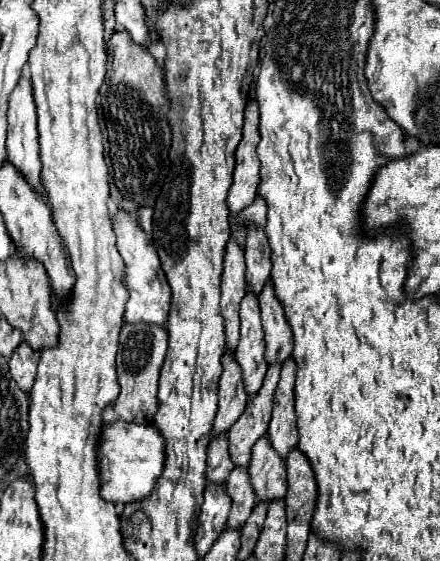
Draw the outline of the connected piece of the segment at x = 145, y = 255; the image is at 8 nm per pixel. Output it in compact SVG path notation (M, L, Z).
M117 211L117 215L113 217L113 229L117 235L117 249L125 261L127 273L125 283L129 289L129 301L125 305L125 321L165 325L171 309L171 287L167 283L167 275L161 269L161 261L155 253L151 237L141 231L133 211Z

